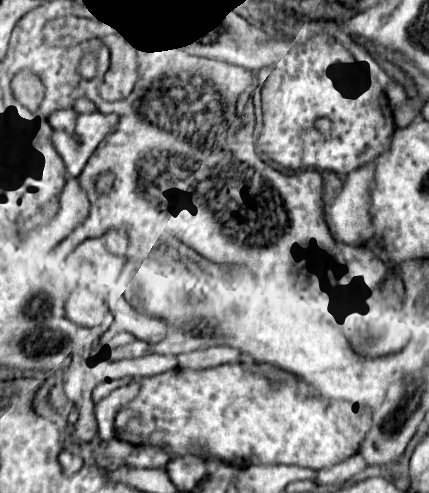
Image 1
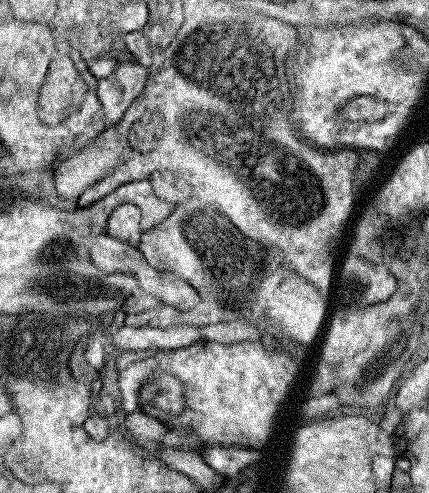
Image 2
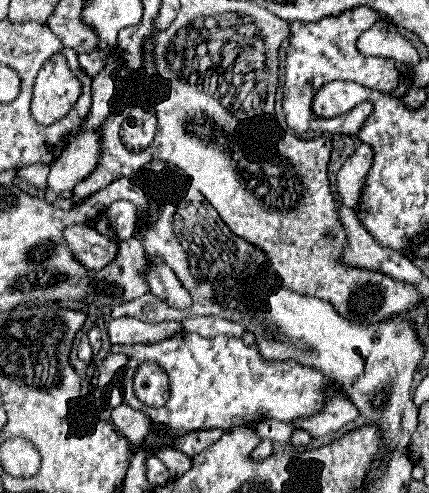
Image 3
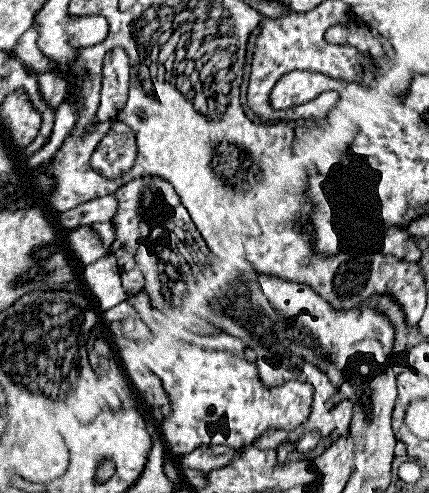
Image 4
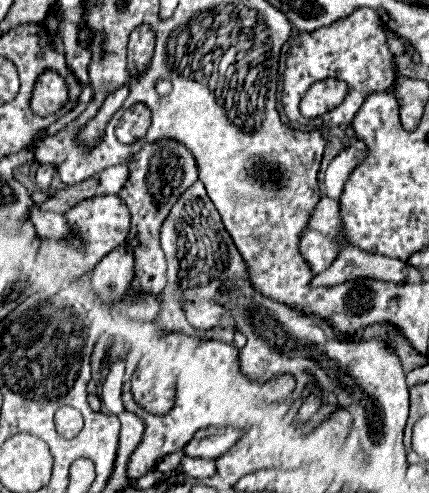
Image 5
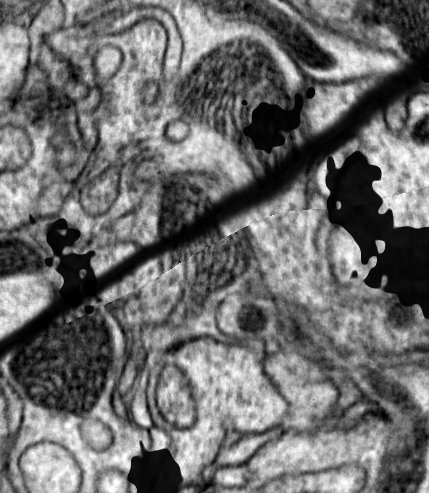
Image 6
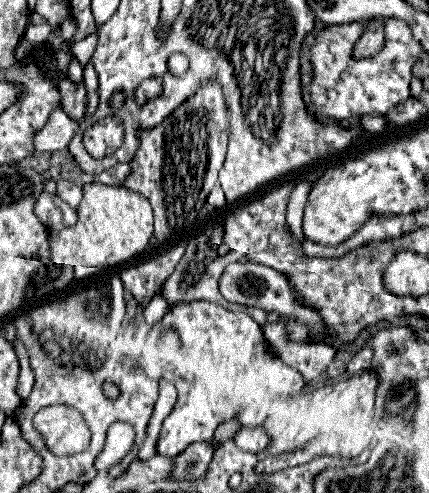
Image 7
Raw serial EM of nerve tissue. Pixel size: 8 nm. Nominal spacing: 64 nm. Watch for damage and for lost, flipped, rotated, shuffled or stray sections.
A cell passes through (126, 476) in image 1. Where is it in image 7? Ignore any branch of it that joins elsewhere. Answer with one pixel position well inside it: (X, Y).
(255, 441)

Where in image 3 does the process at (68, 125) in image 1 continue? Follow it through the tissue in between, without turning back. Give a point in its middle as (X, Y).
(92, 63)

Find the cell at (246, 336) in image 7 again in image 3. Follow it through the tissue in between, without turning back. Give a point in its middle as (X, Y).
(218, 383)

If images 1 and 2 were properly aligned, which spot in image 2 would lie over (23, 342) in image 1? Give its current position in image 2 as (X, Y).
(49, 287)

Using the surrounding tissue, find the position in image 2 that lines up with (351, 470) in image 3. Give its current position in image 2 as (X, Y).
(318, 453)

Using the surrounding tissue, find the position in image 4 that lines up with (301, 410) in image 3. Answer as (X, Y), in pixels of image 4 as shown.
(305, 424)

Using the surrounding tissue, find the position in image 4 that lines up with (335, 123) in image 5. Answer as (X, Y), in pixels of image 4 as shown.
(308, 114)

